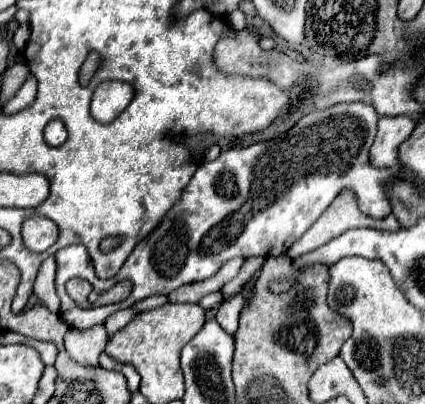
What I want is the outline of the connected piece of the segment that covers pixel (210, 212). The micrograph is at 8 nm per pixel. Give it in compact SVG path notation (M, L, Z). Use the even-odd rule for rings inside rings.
M343 103L335 109L317 109L307 113L297 121L293 129L289 129L285 135L265 141L265 143L253 143L249 147L233 147L223 151L215 161L203 163L189 185L185 187L181 201L171 207L171 211L165 215L165 219L159 223L159 227L147 237L147 245L137 245L121 271L113 279L99 279L95 275L91 257L83 245L69 245L57 251L57 295L61 299L61 317L67 321L73 329L91 329L95 325L103 325L105 319L119 311L133 307L137 301L147 299L151 295L169 295L181 285L205 281L207 277L213 277L219 267L233 259L233 257L277 257L287 253L287 249L321 217L321 213L333 203L333 199L349 189L355 193L361 213L383 219L391 213L391 201L389 201L389 185L391 181L401 181L398 173L388 169L379 169L369 165L369 153L367 153L367 137L361 137L361 127L357 123L357 111L355 103ZM81 277L93 283L95 289L109 289L117 281L131 279L133 293L121 301L113 303L101 309L81 309L65 291L65 281Z

